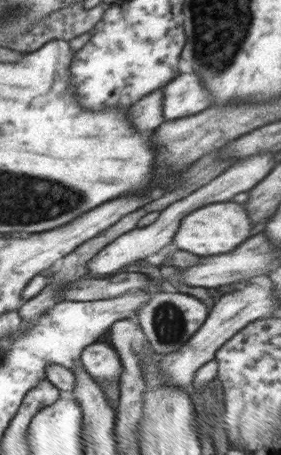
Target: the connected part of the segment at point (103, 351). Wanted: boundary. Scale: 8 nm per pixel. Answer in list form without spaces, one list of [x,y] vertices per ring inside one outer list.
[[[97,341],[92,343],[82,351],[81,365],[98,385],[116,384],[119,387],[123,364],[112,345]]]

